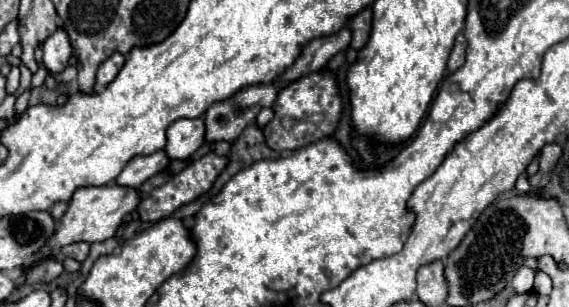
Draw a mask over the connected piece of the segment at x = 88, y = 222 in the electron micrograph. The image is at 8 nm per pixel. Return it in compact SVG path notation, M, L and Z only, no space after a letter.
M108 183L102 187L80 187L80 189L76 189L76 193L68 205L68 211L62 217L58 231L48 239L46 247L40 251L40 257L52 255L54 251L58 251L60 247L64 247L68 243L76 243L76 241L96 243L96 241L106 241L106 239L114 237L114 233L120 227L120 223L124 221L124 217L130 215L132 211L136 211L140 201L142 201L142 195L138 189L122 187L116 183Z

